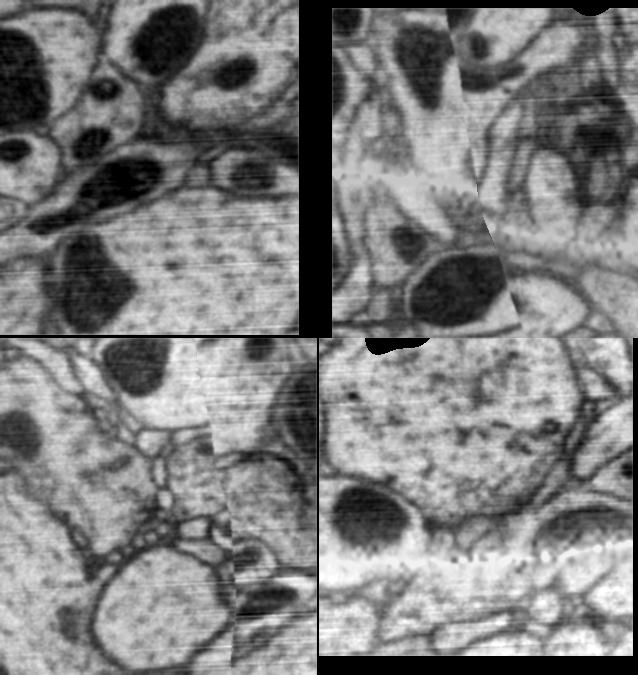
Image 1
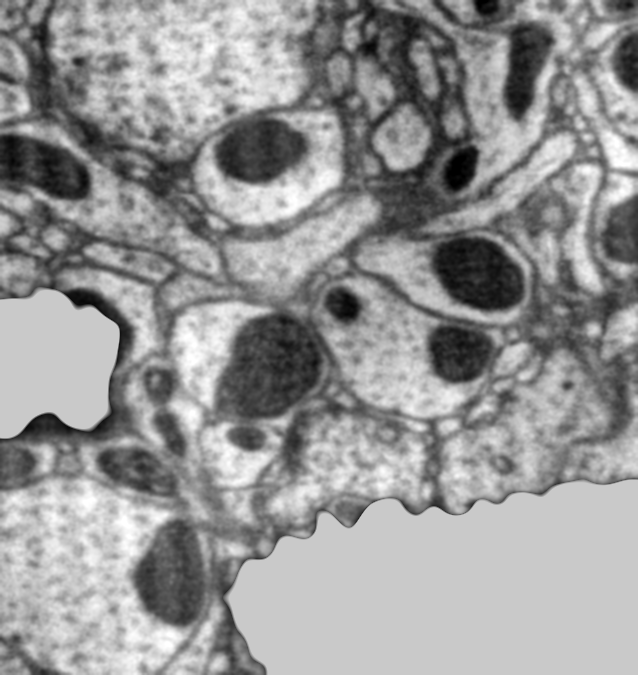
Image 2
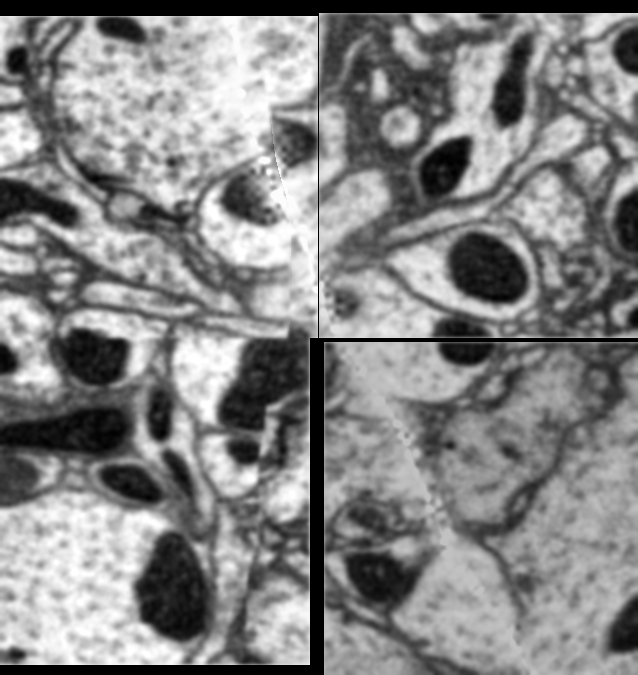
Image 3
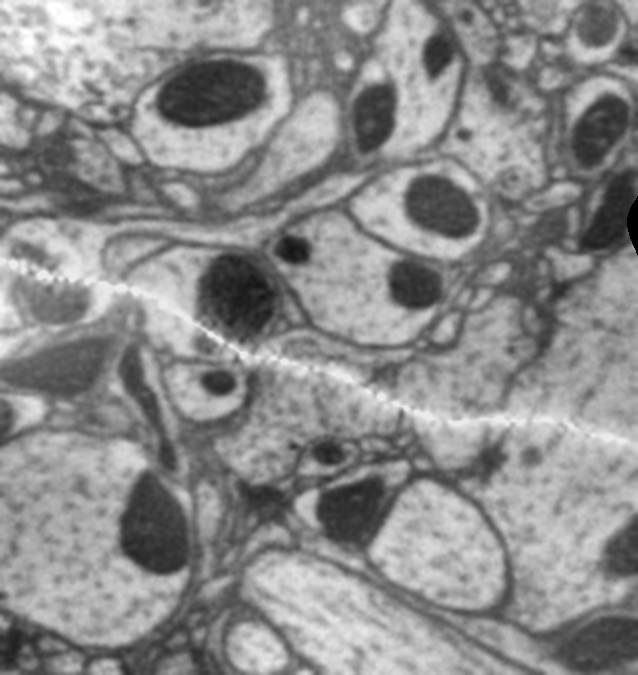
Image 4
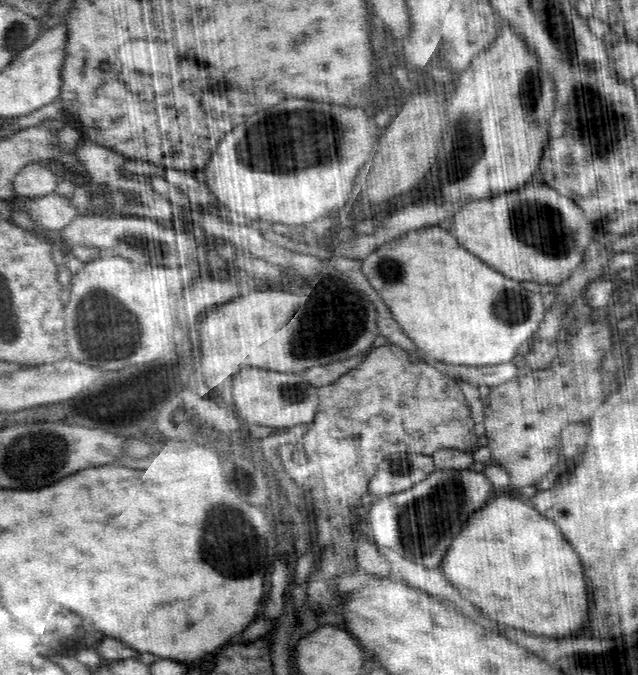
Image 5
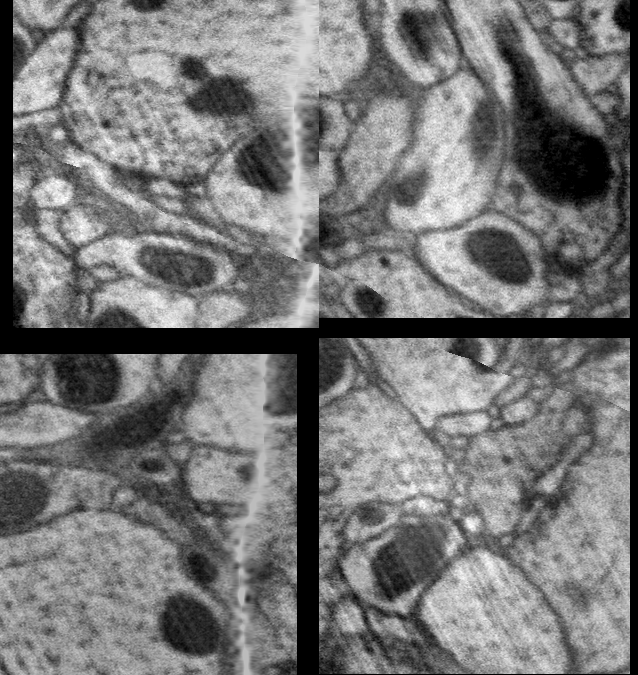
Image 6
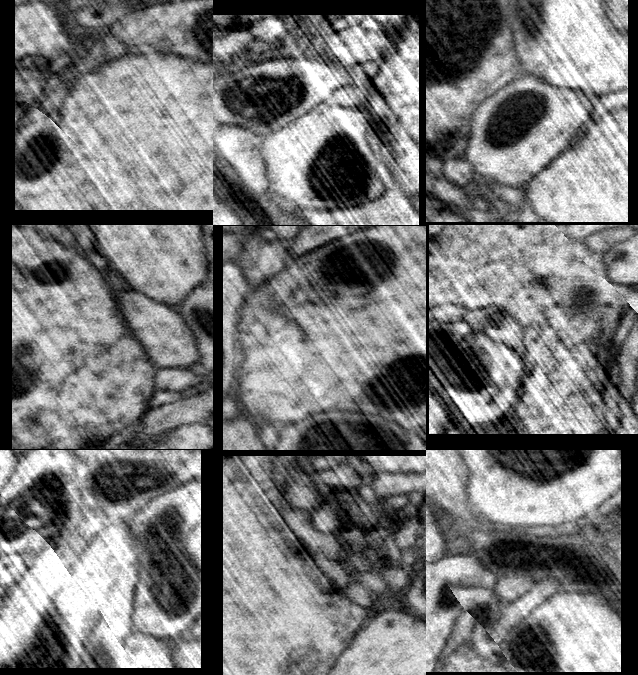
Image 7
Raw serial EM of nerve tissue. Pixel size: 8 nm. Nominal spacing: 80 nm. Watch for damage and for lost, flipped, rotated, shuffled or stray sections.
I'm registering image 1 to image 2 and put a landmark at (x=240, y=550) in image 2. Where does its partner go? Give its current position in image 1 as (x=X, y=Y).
(x=15, y=262)

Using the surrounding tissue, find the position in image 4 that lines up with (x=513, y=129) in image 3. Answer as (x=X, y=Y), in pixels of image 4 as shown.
(x=448, y=63)

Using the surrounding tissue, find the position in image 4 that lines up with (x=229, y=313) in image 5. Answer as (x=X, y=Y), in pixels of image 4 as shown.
(x=159, y=270)

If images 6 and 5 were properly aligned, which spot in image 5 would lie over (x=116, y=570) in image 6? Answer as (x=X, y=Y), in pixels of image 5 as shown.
(x=163, y=494)

